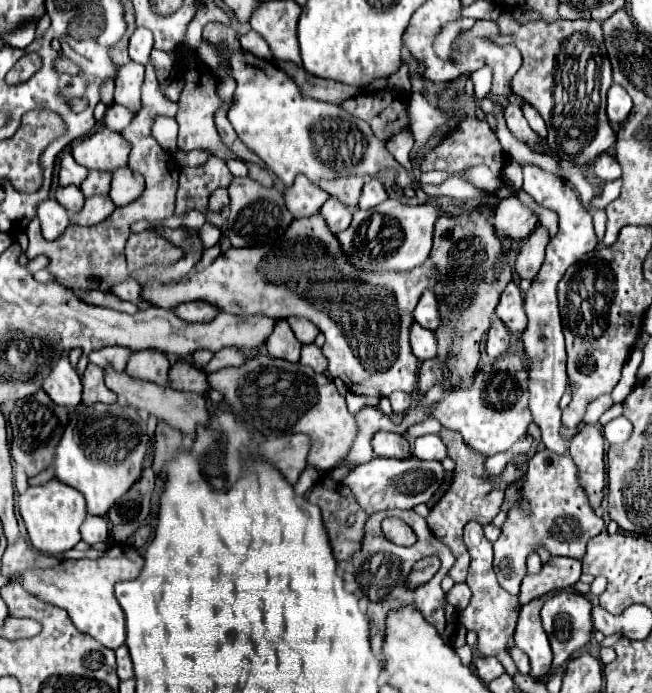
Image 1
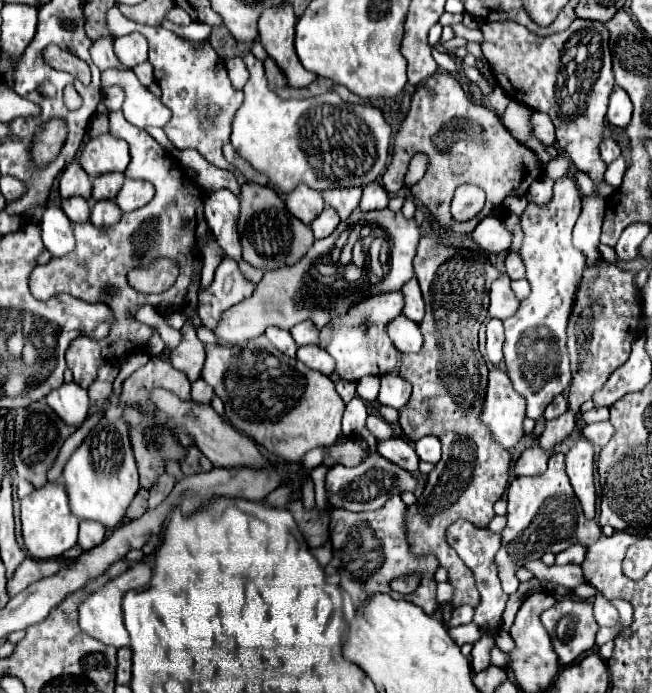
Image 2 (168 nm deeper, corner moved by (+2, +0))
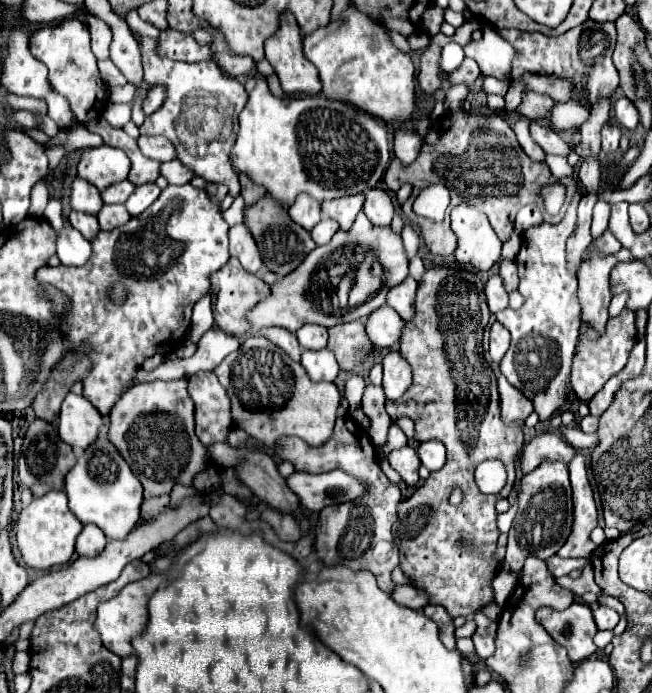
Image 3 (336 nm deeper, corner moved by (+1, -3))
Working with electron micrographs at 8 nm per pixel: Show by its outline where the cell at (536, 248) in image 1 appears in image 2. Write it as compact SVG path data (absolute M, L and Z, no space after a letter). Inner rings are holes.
M508 253L504 259L504 267L506 267L506 273L510 279L524 279L526 269L524 269L524 263L518 253Z

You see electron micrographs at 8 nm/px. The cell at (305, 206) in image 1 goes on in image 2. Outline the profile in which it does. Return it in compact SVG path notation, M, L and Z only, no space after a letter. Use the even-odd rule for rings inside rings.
M298 185L288 197L286 197L286 207L294 217L298 217L302 223L310 225L324 209L324 199L318 191Z

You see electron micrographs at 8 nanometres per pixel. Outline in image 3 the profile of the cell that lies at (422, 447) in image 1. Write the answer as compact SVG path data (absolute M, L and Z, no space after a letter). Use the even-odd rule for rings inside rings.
M427 440L421 442L417 448L417 454L421 458L421 464L429 468L431 472L441 470L445 464L445 446L439 440Z

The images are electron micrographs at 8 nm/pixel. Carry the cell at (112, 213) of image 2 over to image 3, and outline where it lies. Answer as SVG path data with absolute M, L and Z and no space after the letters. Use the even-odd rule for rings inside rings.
M105 204L105 206L99 210L97 218L99 218L101 230L113 230L113 228L117 228L117 226L127 224L131 216L129 216L129 212L127 212L127 208L125 208L123 204Z

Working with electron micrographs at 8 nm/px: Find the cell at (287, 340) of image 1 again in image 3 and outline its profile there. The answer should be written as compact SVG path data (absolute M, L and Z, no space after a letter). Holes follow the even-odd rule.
M263 328L261 334L271 340L275 346L279 346L281 350L285 350L295 362L299 362L301 356L301 346L297 342L297 336L285 328Z

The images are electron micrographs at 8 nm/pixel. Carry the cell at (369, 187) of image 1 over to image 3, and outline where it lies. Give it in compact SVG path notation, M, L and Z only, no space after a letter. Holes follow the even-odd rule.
M375 188L375 190L369 190L365 194L365 198L367 198L365 206L363 206L365 216L375 226L389 226L391 220L393 220L393 214L395 214L391 196L383 188Z

